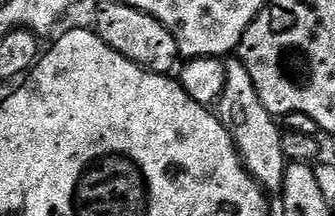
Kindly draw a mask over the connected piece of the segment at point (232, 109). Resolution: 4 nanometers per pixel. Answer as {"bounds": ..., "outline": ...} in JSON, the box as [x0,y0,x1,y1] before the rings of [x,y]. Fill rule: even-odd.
{"bounds":[216,58,288,193],"outline":[[[230,58],[225,61],[225,65],[224,90],[216,105],[216,115],[228,130],[248,174],[267,193],[281,193],[288,163],[282,149],[283,129],[279,121],[270,115],[264,102],[260,102],[260,94],[256,94],[256,82],[252,82],[252,74],[248,74],[244,62]]]}

